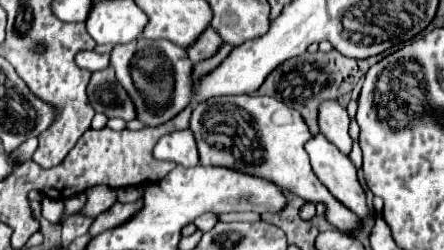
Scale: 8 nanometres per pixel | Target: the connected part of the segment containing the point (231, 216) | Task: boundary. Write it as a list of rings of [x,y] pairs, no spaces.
[[[227,213],[219,217],[219,221],[259,221],[259,219],[261,219],[259,213]]]

